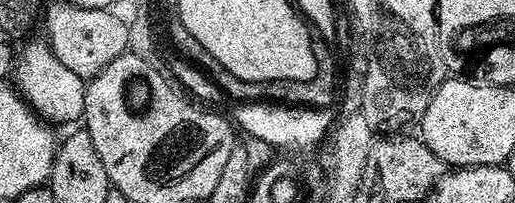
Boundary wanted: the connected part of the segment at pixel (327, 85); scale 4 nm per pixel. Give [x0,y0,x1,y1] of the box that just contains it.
[173,19,339,108]

